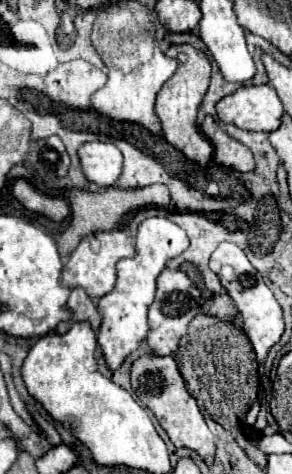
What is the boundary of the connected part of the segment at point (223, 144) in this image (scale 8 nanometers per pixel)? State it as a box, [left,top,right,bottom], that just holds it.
[200,117,254,171]

